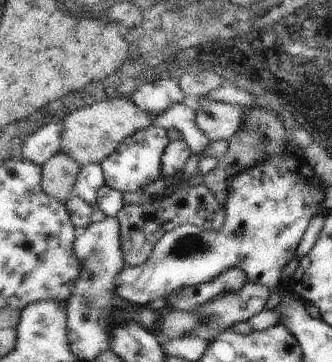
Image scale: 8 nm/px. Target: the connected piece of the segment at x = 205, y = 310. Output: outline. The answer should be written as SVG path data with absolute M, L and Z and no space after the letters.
M248 283L244 285L244 289L236 295L224 295L224 297L216 297L214 301L210 301L208 305L202 305L198 307L196 311L188 313L188 311L174 311L174 309L168 309L162 317L160 317L160 323L156 325L156 329L152 331L156 335L156 341L160 345L172 341L172 339L178 339L182 335L194 335L194 337L204 337L206 341L214 341L218 335L222 335L224 331L228 331L232 325L236 323L244 323L248 321L250 317L258 315L260 311L264 311L264 305L270 297L270 289L268 287L262 287L262 285L254 285L254 283Z

